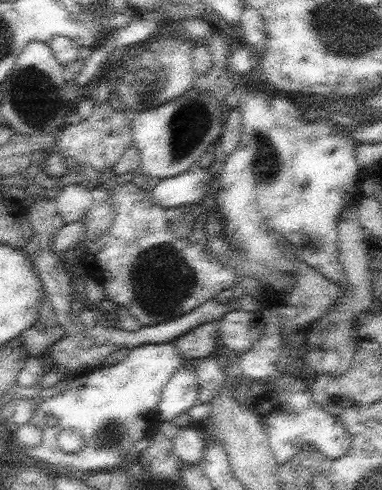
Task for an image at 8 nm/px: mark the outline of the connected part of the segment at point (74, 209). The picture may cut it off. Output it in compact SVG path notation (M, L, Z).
M70 184L60 191L56 200L58 215L65 224L81 220L93 208L92 192L82 184Z

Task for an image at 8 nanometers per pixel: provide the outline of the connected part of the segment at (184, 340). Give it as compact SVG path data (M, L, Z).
M213 320L189 330L188 333L174 341L176 351L186 360L206 358L217 354L220 342L216 325L218 325L218 320Z

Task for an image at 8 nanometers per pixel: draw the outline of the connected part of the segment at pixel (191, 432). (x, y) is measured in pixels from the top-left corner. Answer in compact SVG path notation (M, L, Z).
M199 424L180 427L178 434L172 438L176 456L186 464L199 464L206 450L206 437Z

